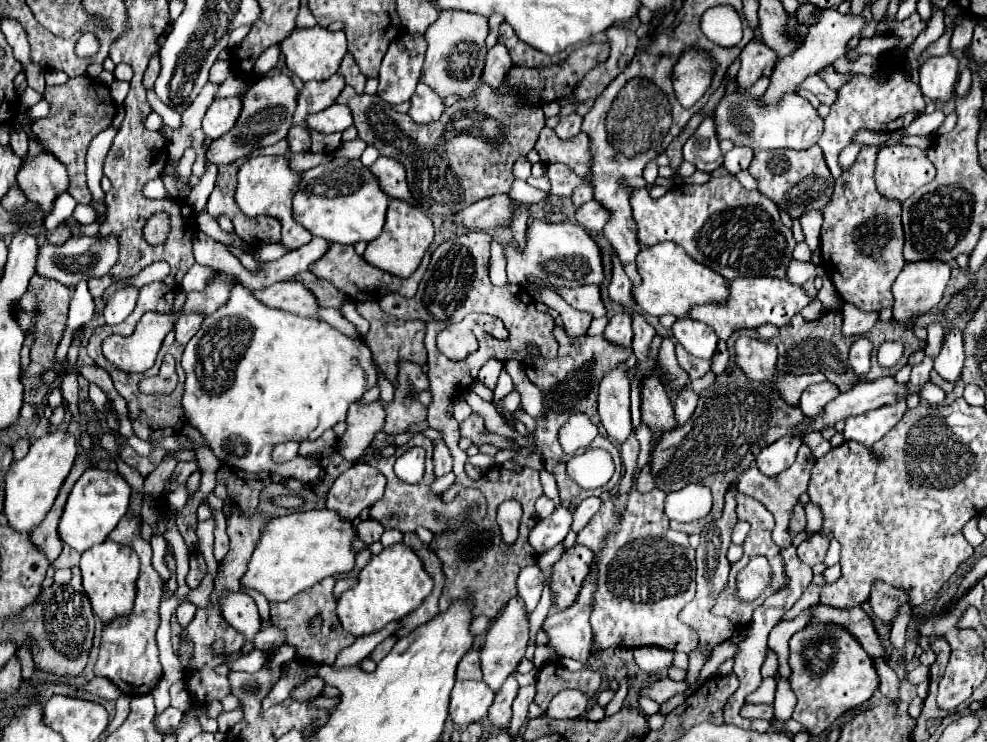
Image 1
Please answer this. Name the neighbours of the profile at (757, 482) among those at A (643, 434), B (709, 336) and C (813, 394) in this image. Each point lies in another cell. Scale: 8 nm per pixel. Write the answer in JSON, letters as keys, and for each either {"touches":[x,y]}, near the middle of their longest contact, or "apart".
{"A":"apart","B":"apart","C":"apart"}

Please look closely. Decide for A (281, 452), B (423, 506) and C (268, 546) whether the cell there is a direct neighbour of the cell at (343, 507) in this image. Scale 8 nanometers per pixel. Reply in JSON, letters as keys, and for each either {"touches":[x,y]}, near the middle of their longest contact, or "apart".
{"A":"apart","B":{"touches":[383,474]},"C":{"touches":[338,513]}}

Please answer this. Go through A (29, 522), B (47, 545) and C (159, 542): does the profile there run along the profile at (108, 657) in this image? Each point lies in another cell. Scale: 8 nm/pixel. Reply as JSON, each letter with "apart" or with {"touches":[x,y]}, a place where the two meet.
{"A":"apart","B":"apart","C":{"touches":[153,563]}}

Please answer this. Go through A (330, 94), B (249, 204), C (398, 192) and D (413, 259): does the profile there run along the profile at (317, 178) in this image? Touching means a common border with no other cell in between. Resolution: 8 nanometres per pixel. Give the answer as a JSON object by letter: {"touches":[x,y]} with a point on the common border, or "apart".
{"A":"apart","B":{"touches":[293,209]},"C":{"touches":[379,182]},"D":{"touches":[384,223]}}

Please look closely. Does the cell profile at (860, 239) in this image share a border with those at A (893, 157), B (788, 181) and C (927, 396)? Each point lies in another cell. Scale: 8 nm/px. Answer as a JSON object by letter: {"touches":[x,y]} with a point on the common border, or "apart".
{"A":{"touches":[875,182]},"B":{"touches":[830,194]},"C":"apart"}

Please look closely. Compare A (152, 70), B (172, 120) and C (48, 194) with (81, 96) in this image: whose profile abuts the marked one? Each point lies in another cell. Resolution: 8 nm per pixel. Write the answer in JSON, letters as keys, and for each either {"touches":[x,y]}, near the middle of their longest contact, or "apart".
{"A":"apart","B":"apart","C":{"touches":[56,159]}}

